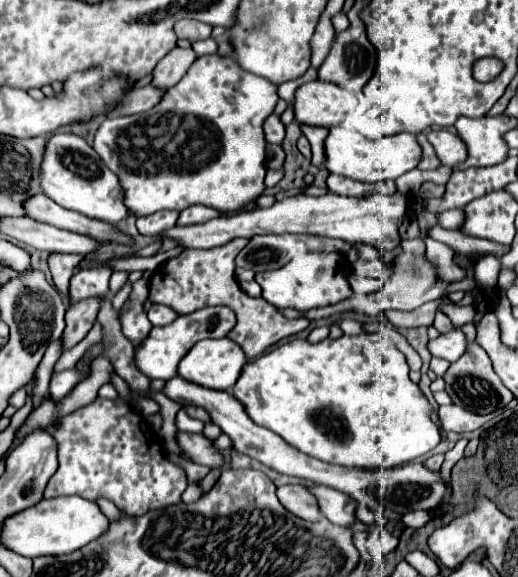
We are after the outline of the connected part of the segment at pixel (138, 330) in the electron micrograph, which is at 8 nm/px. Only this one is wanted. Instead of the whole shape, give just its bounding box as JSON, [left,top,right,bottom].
[119,278,151,344]

